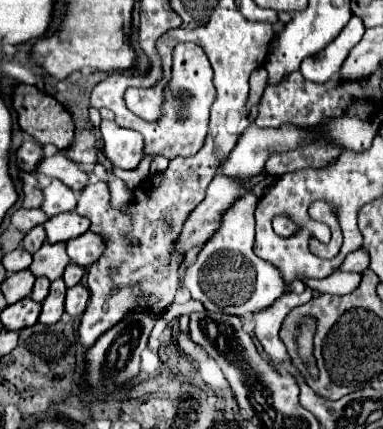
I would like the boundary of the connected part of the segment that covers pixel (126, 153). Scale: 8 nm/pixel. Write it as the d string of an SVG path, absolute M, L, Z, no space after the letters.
M101 121L101 135L105 139L105 157L121 167L135 169L143 159L143 135L131 129L115 127L115 121Z

